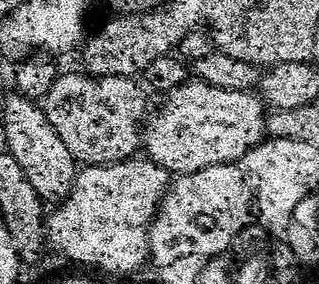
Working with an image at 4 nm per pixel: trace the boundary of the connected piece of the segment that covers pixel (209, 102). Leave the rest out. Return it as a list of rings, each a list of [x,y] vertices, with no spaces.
[[[187,80],[182,86],[168,91],[166,98],[169,99],[158,108],[157,115],[144,123],[143,150],[145,146],[144,153],[147,157],[174,175],[194,174],[196,170],[220,162],[234,162],[258,145],[265,134],[266,111],[260,97],[249,90],[232,90],[200,80]]]

